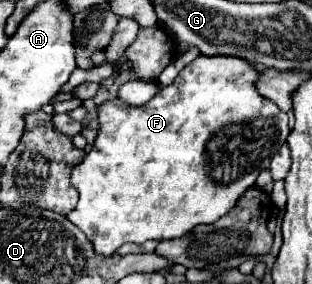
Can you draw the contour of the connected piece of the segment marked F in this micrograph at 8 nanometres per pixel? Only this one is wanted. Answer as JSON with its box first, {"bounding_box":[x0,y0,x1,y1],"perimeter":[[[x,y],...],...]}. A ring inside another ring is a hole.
{"bounding_box":[68,56,290,256],"perimeter":[[[198,56],[194,62],[190,62],[188,66],[182,68],[182,72],[176,76],[176,80],[170,86],[164,86],[150,102],[146,102],[144,106],[128,106],[124,102],[112,100],[112,102],[104,102],[98,108],[98,122],[100,122],[100,132],[98,138],[94,142],[92,152],[72,168],[72,186],[78,190],[80,198],[76,208],[68,214],[68,220],[78,226],[88,240],[92,242],[96,254],[100,256],[112,256],[122,244],[126,242],[134,242],[134,244],[144,244],[146,240],[170,240],[170,238],[180,238],[184,234],[188,234],[190,230],[194,230],[200,224],[212,224],[216,222],[220,216],[224,216],[228,210],[232,210],[232,206],[236,204],[236,200],[250,188],[256,184],[256,178],[262,170],[266,170],[270,166],[272,154],[276,154],[276,150],[280,150],[280,146],[286,142],[286,136],[290,134],[288,128],[288,116],[286,112],[282,112],[272,100],[262,98],[256,92],[256,78],[258,72],[242,58],[230,58],[230,56]],[[218,162],[218,178],[210,176],[210,166],[214,166]]]}

